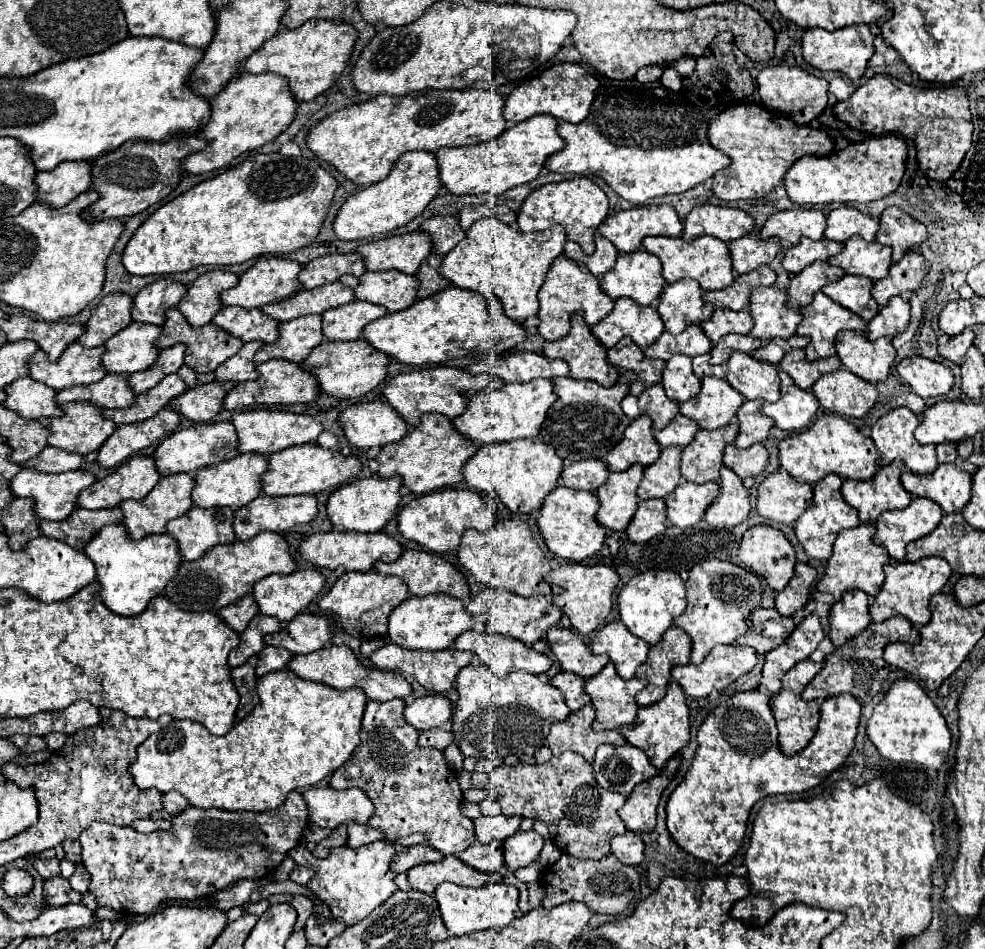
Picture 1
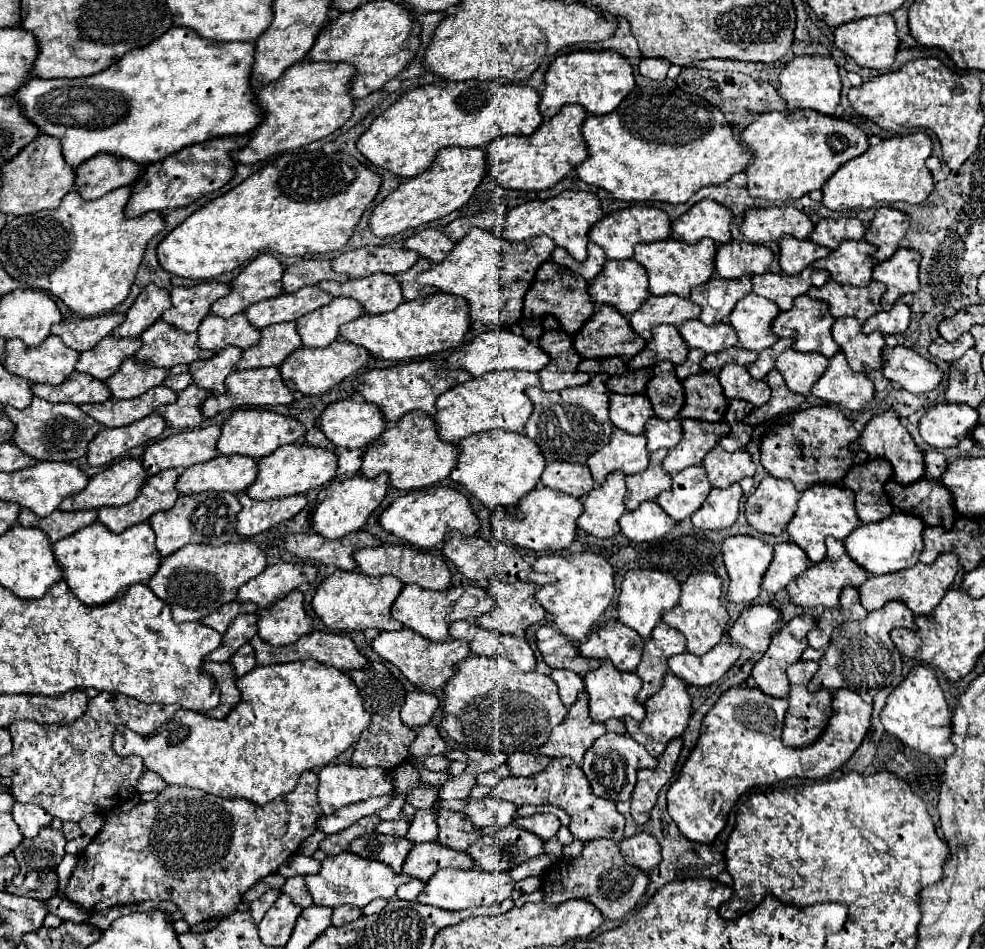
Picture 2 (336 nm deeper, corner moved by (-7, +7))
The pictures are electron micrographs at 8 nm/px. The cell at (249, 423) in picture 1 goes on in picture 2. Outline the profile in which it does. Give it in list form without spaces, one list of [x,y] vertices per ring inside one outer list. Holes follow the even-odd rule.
[[[237,409],[223,423],[223,433],[217,441],[217,451],[221,455],[239,453],[239,455],[247,455],[253,459],[261,459],[261,457],[273,453],[275,449],[279,449],[281,445],[295,443],[305,433],[307,433],[307,429],[303,427],[303,423],[299,423],[293,417],[275,413],[275,411],[263,411],[263,409]]]

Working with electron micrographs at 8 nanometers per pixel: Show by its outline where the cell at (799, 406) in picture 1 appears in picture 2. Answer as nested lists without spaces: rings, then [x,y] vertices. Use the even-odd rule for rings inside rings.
[[[773,369],[767,379],[765,379],[771,387],[771,399],[767,405],[759,407],[753,411],[753,417],[755,421],[765,421],[765,417],[777,417],[777,415],[783,415],[783,413],[789,413],[793,409],[799,409],[803,403],[805,403],[805,397],[803,395],[797,395],[793,391],[789,391],[789,387],[785,385],[781,373],[777,369]]]

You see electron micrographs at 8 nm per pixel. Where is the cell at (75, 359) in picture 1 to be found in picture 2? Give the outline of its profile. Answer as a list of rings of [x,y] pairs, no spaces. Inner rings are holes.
[[[49,335],[47,341],[43,345],[39,345],[39,347],[27,347],[21,339],[9,339],[5,343],[5,363],[3,363],[3,367],[9,373],[15,373],[19,377],[25,377],[25,379],[29,379],[33,383],[61,385],[75,371],[77,361],[79,361],[79,353],[75,349],[69,349],[59,337]]]

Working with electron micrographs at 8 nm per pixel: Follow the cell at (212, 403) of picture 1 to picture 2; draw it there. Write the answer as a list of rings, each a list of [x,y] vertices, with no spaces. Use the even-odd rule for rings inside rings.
[[[189,385],[187,389],[183,389],[181,393],[177,393],[177,401],[175,403],[159,407],[157,413],[161,417],[165,417],[165,421],[171,427],[177,427],[177,429],[199,427],[201,421],[203,421],[201,405],[203,405],[203,401],[209,395],[211,393],[207,389],[201,389],[197,385]]]

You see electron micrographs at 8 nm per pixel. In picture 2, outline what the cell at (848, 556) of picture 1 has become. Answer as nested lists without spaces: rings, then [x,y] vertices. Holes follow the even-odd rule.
[[[827,537],[827,557],[821,561],[821,563],[815,563],[815,565],[809,565],[809,569],[805,573],[801,573],[799,577],[795,577],[787,589],[789,589],[789,595],[791,595],[791,601],[795,605],[801,605],[801,607],[817,607],[817,605],[823,605],[827,609],[833,609],[839,605],[839,595],[841,595],[841,589],[851,585],[851,587],[859,587],[865,579],[867,579],[867,571],[861,569],[861,565],[857,565],[847,553],[845,553],[845,545],[833,537]]]

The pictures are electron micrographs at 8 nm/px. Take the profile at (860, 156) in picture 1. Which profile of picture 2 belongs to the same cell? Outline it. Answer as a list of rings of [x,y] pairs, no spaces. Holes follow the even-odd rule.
[[[917,131],[909,135],[887,137],[881,143],[869,147],[861,157],[847,161],[829,177],[825,183],[821,203],[829,209],[857,209],[867,211],[875,205],[893,203],[893,201],[909,201],[921,203],[933,189],[931,171],[925,167],[925,159],[931,155],[931,139],[927,133]]]

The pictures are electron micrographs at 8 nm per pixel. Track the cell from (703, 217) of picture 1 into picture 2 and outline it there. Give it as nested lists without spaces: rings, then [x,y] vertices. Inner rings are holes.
[[[703,199],[673,221],[673,239],[697,243],[699,239],[709,237],[715,243],[729,243],[733,217],[735,215],[727,207],[719,205],[717,201]]]

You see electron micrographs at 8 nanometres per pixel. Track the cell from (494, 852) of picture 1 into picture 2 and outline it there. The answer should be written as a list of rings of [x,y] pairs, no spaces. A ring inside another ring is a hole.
[[[515,825],[499,829],[495,835],[479,839],[467,849],[483,871],[511,871],[543,853],[543,841]]]

